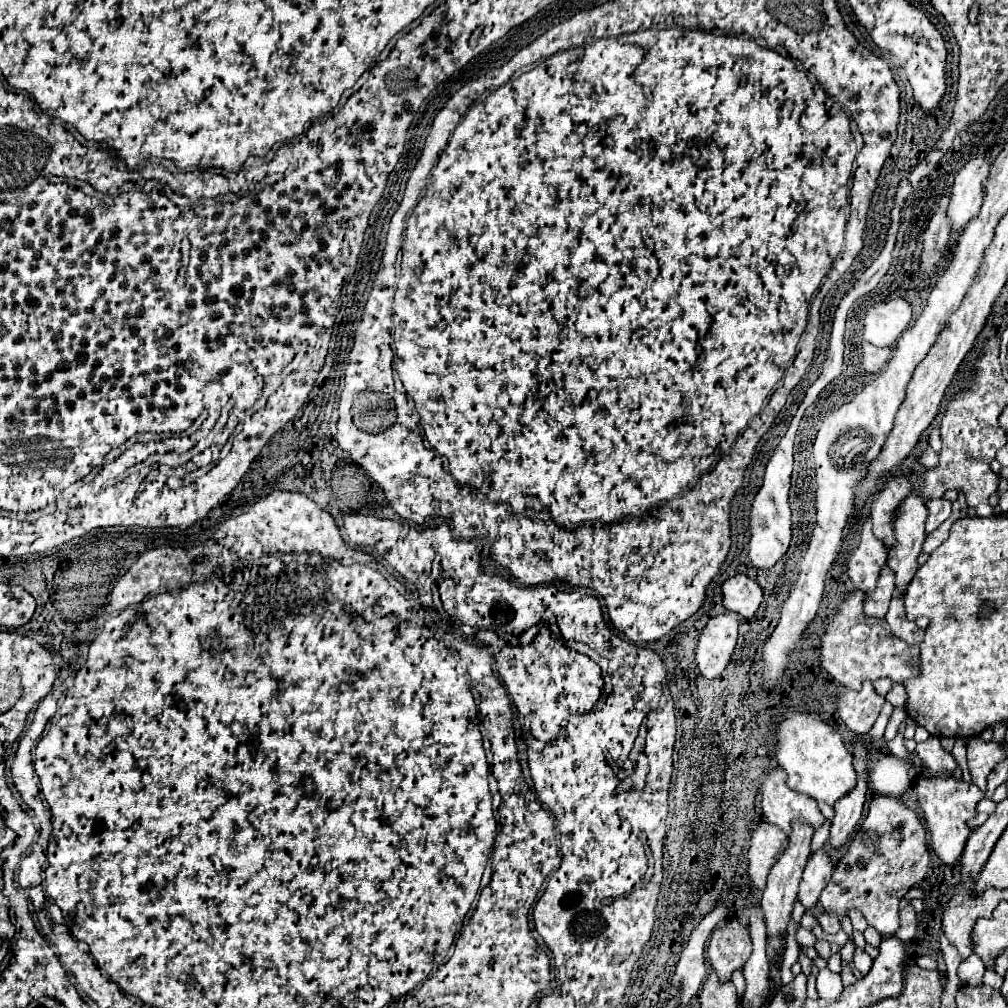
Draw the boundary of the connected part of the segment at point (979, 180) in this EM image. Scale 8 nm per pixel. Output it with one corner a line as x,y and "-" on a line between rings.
983,157
971,159
955,177
947,219
951,231
963,231
965,225
979,213
983,203
983,181
989,173
989,161

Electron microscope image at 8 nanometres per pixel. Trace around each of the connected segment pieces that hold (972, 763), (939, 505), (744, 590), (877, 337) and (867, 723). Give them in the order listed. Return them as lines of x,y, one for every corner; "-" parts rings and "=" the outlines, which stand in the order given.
973,737
969,741
967,763
973,781
981,791
987,791
987,775
1003,757
1007,757
1007,747
1003,747
1003,741
981,741
979,737
=
927,499
927,533
931,533
933,529
937,529
949,515
951,515
951,501
947,499
=
745,573
729,577
723,587
723,605
729,611
743,615
745,619
753,617
763,599
763,589
755,579
749,579
=
891,299
867,309
863,339
877,347
891,347
911,323
911,305
905,299
=
865,681
859,691
843,689
837,709
845,725
855,733
867,733
879,717
885,697
873,689
871,681

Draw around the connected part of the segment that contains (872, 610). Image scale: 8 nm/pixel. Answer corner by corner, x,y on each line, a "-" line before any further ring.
885,567
881,571
881,577
877,581
875,591
865,601
865,615
867,617
883,619
885,613
887,613
887,609
889,609
889,601
891,601
893,589
895,589
895,575
891,573
889,567

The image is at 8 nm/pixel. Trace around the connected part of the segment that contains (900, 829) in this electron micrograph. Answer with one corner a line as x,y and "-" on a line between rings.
875,797
869,805
867,819
849,843
849,851
823,889
819,905
825,913
835,917
843,917
851,909
857,909
879,935
891,937
899,929
899,899
925,877
927,867
929,849
925,827
917,813
907,809
899,799

